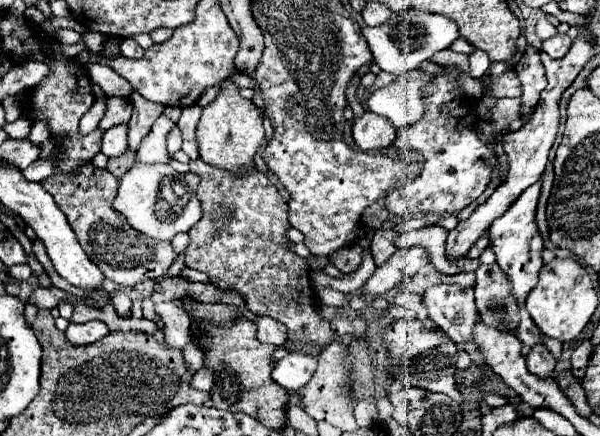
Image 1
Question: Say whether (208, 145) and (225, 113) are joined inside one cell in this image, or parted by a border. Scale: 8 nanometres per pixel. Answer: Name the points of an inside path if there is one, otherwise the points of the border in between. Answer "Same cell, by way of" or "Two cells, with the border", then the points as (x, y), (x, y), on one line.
Same cell, by way of (212, 127)

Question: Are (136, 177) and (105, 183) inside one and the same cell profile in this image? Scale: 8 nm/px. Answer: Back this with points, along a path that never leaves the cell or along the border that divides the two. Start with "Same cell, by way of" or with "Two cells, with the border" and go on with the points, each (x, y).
Two cells, with the border (119, 181), (117, 195), (115, 200), (113, 200), (113, 210), (116, 210), (122, 217), (125, 217), (125, 220), (136, 230), (136, 233), (139, 233)

